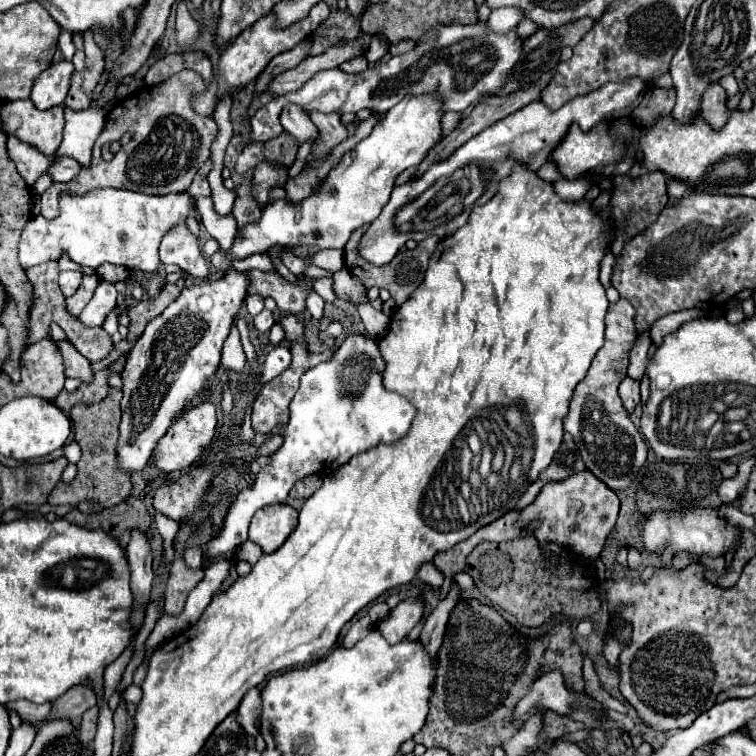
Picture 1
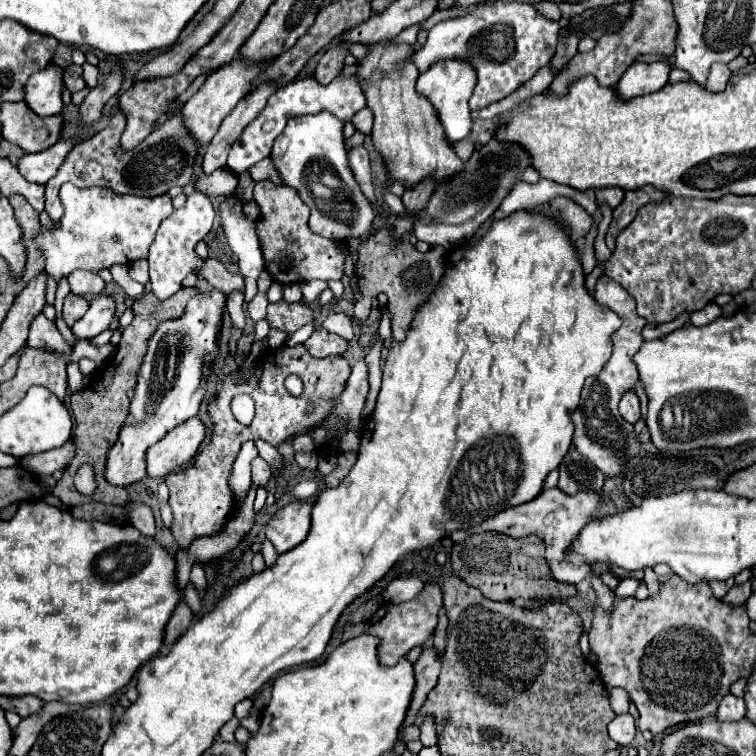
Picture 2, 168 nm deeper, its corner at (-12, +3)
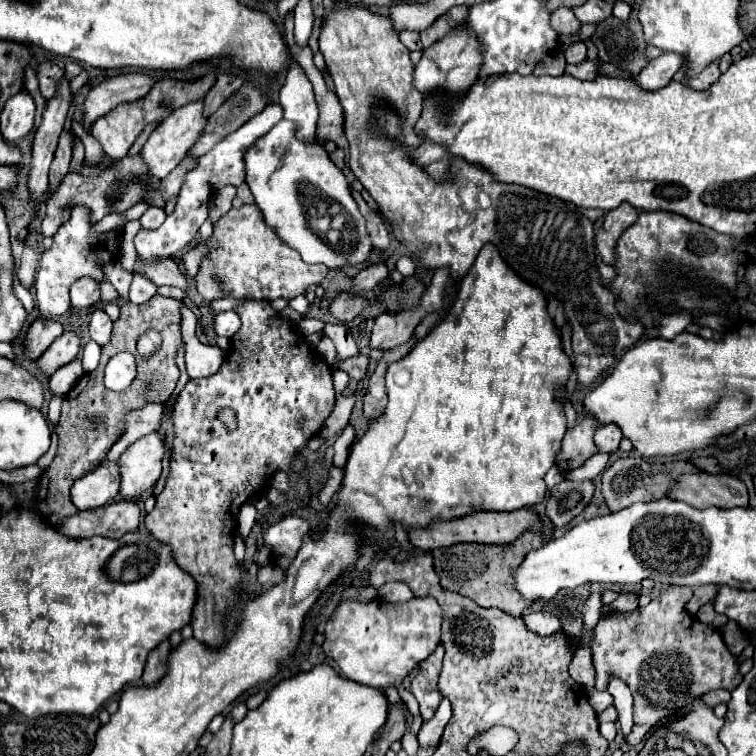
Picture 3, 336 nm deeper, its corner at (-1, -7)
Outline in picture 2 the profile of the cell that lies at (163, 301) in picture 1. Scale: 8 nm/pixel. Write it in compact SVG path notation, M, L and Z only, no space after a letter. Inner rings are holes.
M180 288L174 296L166 298L166 300L158 300L152 292L144 292L142 298L138 298L134 304L132 304L132 310L134 310L134 320L130 326L124 328L122 332L122 340L118 342L116 346L116 354L112 356L112 360L108 362L108 366L104 366L96 376L92 376L90 384L72 394L70 396L70 408L72 408L72 418L74 418L74 430L72 430L72 436L74 436L74 444L76 444L76 454L74 458L70 460L70 464L64 468L64 474L62 478L56 482L52 494L62 502L66 504L68 508L74 508L74 506L80 506L84 502L104 502L104 504L114 504L114 506L120 506L128 500L128 492L126 488L116 488L108 482L104 482L104 462L106 462L106 454L108 450L112 448L112 444L118 440L118 432L128 416L128 408L130 408L130 400L126 396L126 392L130 388L136 386L136 374L144 362L144 354L146 354L146 348L148 348L148 340L152 338L152 334L156 332L158 324L164 322L164 320L176 320L184 314L186 310L186 304L190 298L194 298L198 294L198 288ZM82 464L90 464L94 468L94 478L96 478L96 490L92 496L82 496L76 488L74 488L74 474L76 470L82 466Z

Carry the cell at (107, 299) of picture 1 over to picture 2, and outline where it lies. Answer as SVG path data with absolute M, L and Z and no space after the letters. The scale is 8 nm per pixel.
M98 296L90 304L88 312L72 326L72 334L76 340L88 340L104 332L116 314L114 300L110 296Z

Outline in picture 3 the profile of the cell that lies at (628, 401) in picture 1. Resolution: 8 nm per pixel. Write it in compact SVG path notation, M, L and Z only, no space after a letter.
M601 424L595 432L595 444L601 452L615 452L621 438L621 428L617 428L617 424Z

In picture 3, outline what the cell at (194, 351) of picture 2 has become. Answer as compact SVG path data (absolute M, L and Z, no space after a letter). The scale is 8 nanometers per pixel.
M103 460L93 472L73 484L73 504L81 510L105 506L119 496L119 484L117 462Z

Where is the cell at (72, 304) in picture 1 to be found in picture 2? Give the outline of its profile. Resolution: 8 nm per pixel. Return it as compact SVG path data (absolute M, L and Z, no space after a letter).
M68 294L64 300L64 308L62 308L62 318L66 320L68 326L72 326L76 320L80 320L88 310L88 302L76 294Z

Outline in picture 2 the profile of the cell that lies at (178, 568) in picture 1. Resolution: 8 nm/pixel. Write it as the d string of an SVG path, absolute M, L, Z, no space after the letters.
M180 602L174 616L170 618L168 626L166 626L166 636L164 636L164 646L170 646L176 642L176 638L180 638L184 634L184 630L188 630L188 626L192 624L192 610L186 606L186 602Z

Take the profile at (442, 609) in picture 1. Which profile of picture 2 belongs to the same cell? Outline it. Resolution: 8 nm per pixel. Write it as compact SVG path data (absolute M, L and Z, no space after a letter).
M426 648L424 654L420 654L418 662L414 664L414 678L416 678L416 688L412 692L412 700L410 700L410 708L408 708L408 714L400 726L400 740L404 740L404 734L402 730L410 724L414 724L422 704L424 704L424 698L428 696L428 692L436 686L436 680L438 680L438 672L440 672L440 660L436 658L436 652L432 648Z

